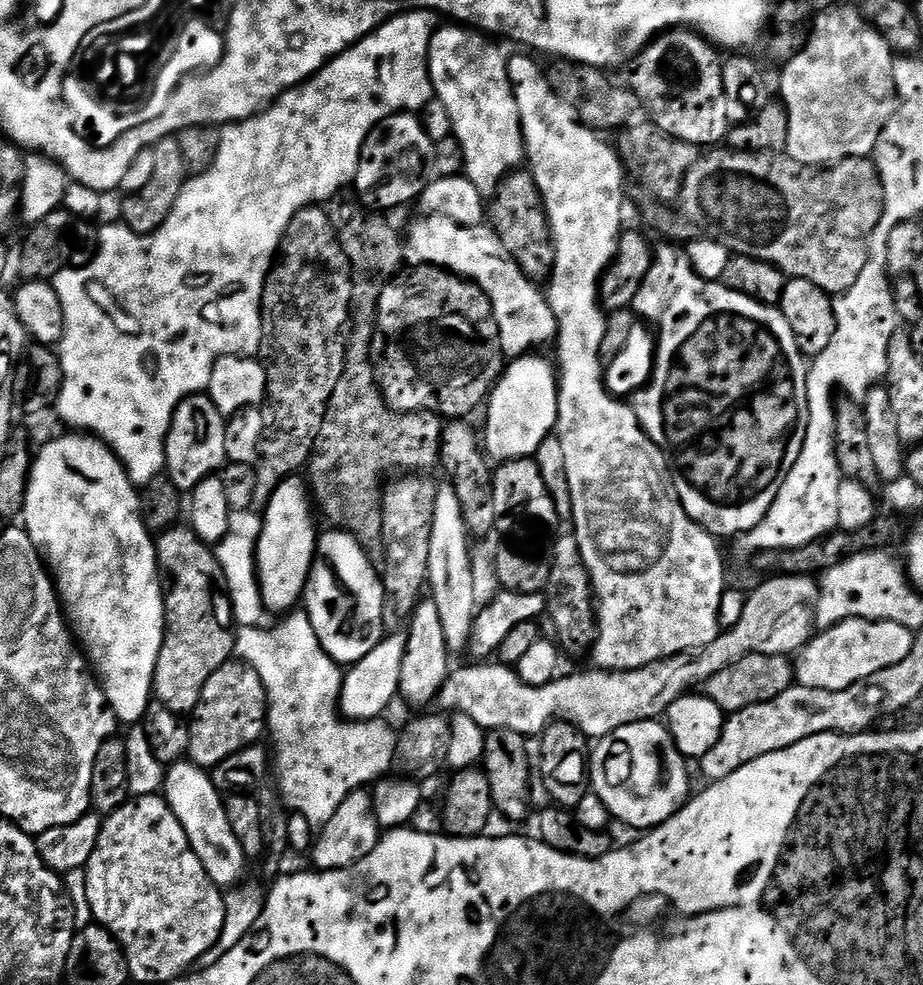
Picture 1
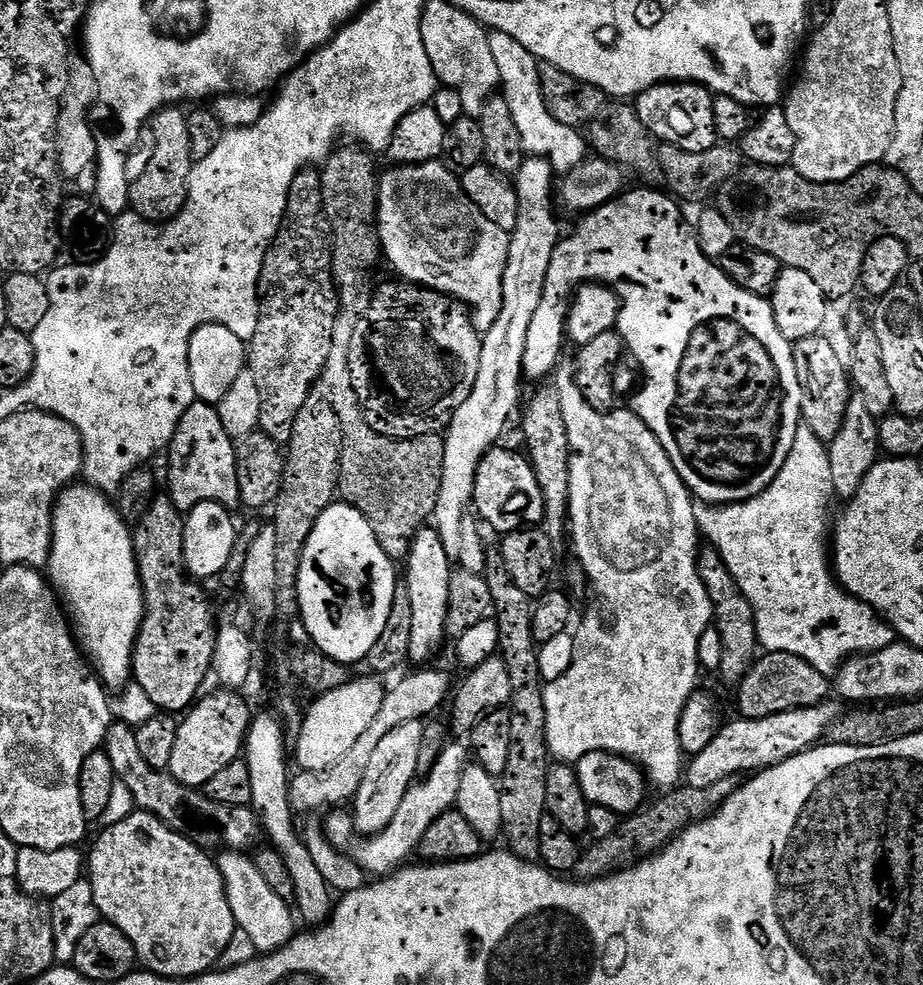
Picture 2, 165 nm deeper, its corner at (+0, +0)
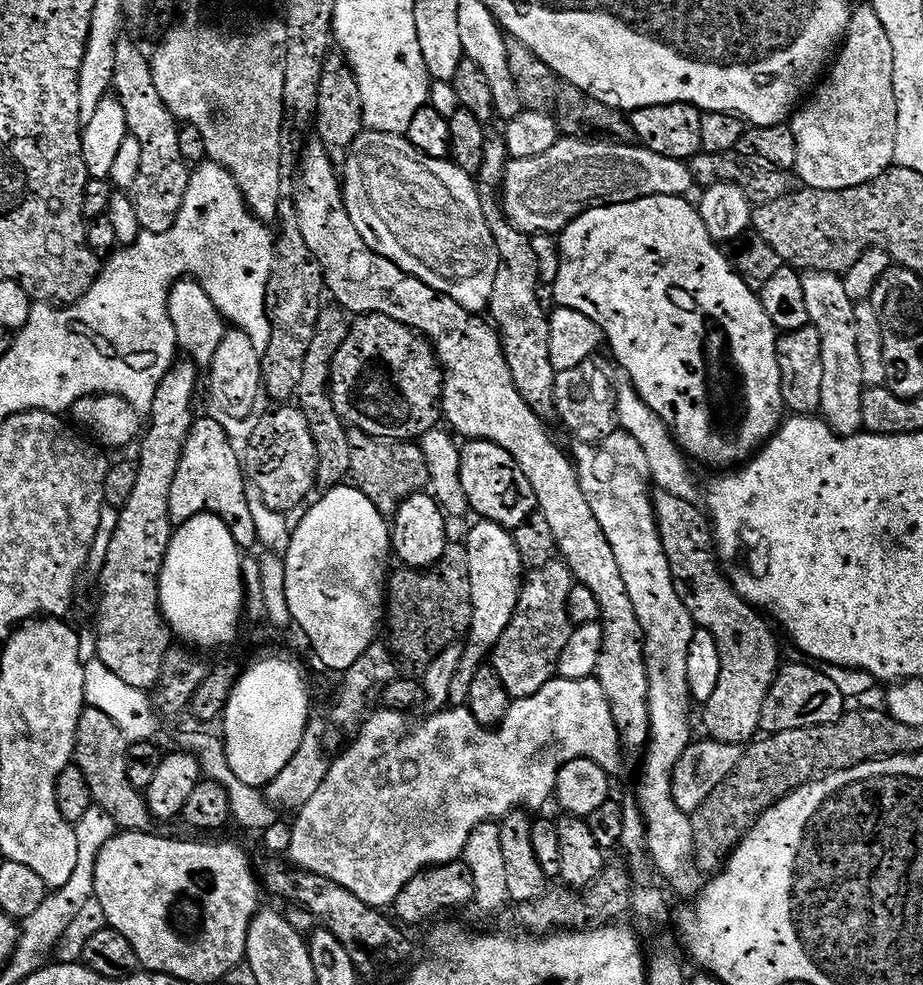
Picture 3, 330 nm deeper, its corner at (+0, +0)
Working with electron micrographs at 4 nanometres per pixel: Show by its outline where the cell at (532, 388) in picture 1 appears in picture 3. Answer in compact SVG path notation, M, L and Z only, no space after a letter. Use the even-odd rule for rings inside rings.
M651 196L625 204L611 204L608 208L591 208L574 218L559 237L560 269L556 272L556 285L552 292L556 295L555 303L559 307L580 309L582 314L591 316L592 321L600 326L605 341L612 340L611 355L619 367L620 364L624 367L623 375L631 380L642 402L646 402L650 410L664 419L676 437L676 443L693 461L696 459L704 464L740 466L753 459L761 447L775 436L786 416L786 405L782 398L782 374L776 353L778 330L770 322L766 310L762 310L759 295L732 269L732 263L722 251L721 245L710 238L700 217L699 207L690 201L683 196Z

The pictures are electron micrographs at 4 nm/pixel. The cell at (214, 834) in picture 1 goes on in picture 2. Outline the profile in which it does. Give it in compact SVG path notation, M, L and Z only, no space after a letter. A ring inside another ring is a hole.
M224 850L215 857L215 862L224 879L226 898L230 902L230 910L236 919L237 929L250 934L250 940L254 942L257 953L267 954L286 947L297 931L293 909L288 902L278 898L274 890L270 890L262 874L258 874L255 859L243 852ZM292 916L294 921L292 921Z

